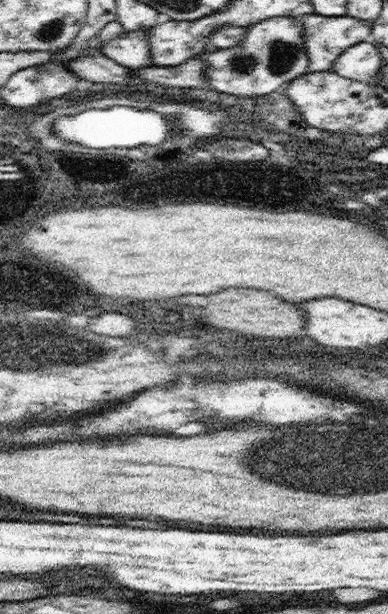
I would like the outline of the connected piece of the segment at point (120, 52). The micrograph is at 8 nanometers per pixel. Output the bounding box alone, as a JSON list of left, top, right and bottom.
[99,28,155,70]

